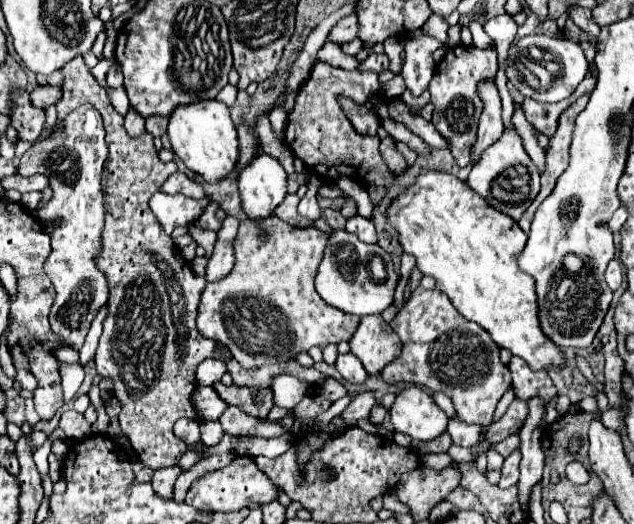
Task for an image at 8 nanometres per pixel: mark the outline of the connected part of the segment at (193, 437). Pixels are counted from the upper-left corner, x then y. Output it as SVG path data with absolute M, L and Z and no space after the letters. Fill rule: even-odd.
M181 418L175 424L175 434L187 444L187 448L193 448L195 444L201 442L201 438L199 438L199 424L195 420L189 420L189 418Z

